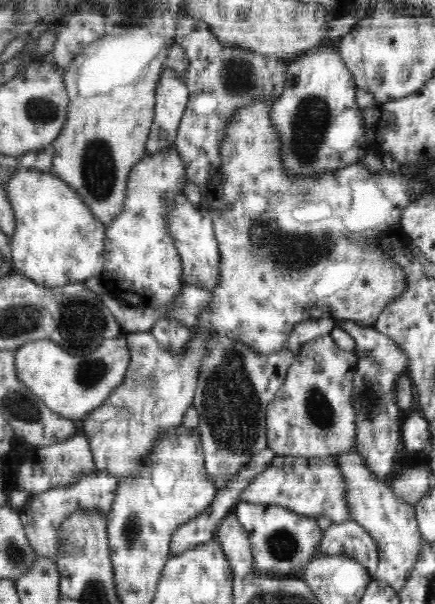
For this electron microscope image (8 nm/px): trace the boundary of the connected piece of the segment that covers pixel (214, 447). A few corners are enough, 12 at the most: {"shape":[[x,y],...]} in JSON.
{"shape":[[205,339],[194,394],[205,471],[217,487],[267,447],[266,411],[305,341],[283,349]]}

